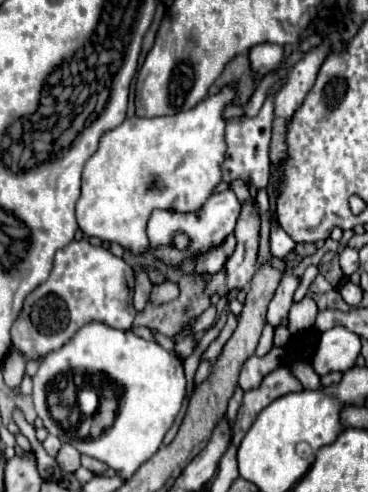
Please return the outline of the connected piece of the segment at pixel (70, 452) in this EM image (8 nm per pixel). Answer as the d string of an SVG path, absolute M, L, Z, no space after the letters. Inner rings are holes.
M63 444L57 454L57 464L62 472L74 473L79 468L79 452L71 444Z

